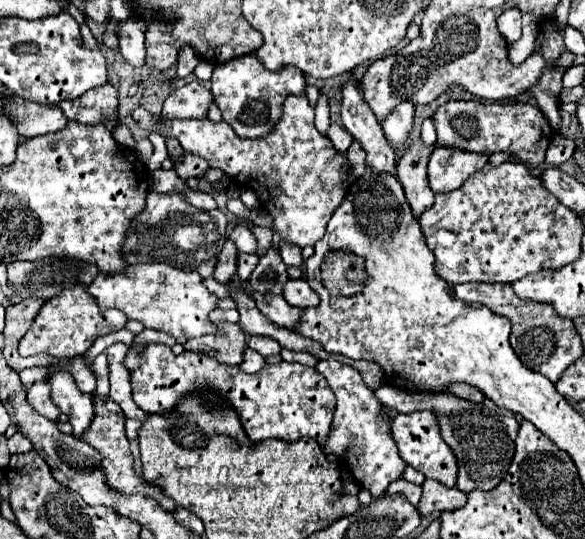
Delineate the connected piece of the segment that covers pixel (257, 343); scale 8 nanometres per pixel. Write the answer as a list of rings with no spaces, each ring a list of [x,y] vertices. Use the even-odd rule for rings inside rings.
[[[251,337],[249,339],[249,347],[255,349],[257,353],[261,353],[263,357],[281,353],[281,345],[275,339],[269,339],[269,337]]]

